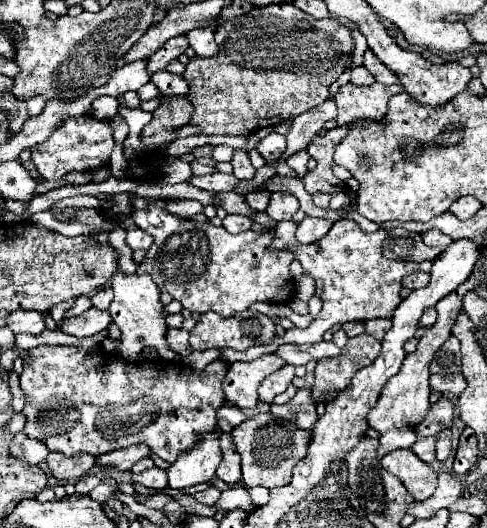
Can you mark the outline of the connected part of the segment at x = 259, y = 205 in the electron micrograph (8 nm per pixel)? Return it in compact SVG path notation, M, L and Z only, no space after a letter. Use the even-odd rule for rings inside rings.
M263 190L263 192L249 192L249 194L245 194L243 198L245 198L245 202L251 206L251 208L255 208L255 210L265 210L267 208L267 204L269 204L269 190Z

